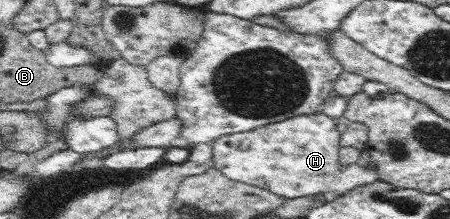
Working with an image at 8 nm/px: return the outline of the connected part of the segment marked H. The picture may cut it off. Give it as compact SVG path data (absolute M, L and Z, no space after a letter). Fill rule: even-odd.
M323 112L295 115L281 122L217 138L211 144L212 168L219 169L237 184L257 186L285 199L324 193L336 197L378 182L380 178L375 168L340 162L341 134L331 115Z

